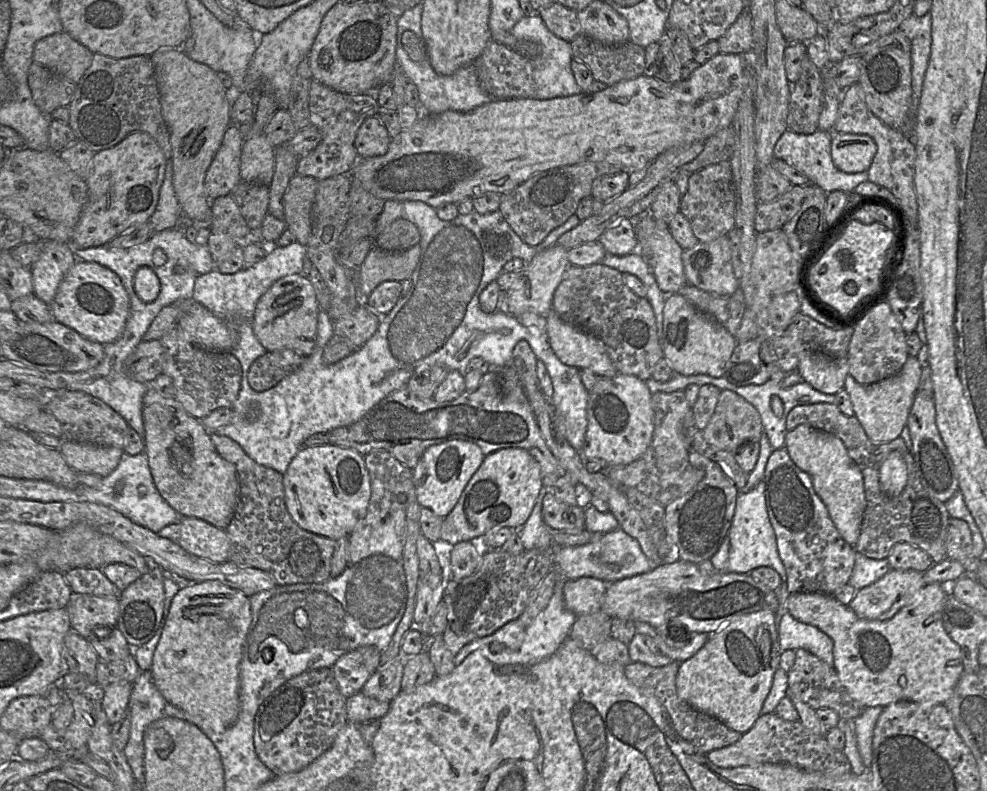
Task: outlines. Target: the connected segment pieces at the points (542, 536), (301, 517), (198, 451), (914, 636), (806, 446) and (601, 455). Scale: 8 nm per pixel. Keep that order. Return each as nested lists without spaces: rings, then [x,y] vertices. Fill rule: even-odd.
[[[544,486],[542,487],[531,515],[523,527],[521,529],[517,529],[525,550],[546,549],[553,545],[553,529],[545,524],[542,517],[543,498],[546,493],[552,492],[553,489],[555,488],[546,488]]]
[[[333,444],[302,447],[289,464],[283,476],[286,508],[302,529],[333,540],[349,536],[365,517],[371,497],[370,476],[365,458],[357,451]]]
[[[150,386],[143,398],[144,453],[154,484],[164,500],[181,517],[196,517],[226,530],[238,502],[239,481],[234,464],[223,459],[211,441],[211,433],[200,420],[189,415],[174,397],[162,395]]]
[[[955,581],[933,584],[927,584],[922,587],[910,600],[910,602],[904,606],[900,611],[894,615],[891,619],[885,621],[879,620],[868,620],[859,618],[856,613],[849,607],[849,605],[843,605],[840,603],[834,595],[827,595],[822,593],[792,593],[789,594],[786,600],[787,611],[798,621],[813,625],[821,630],[823,633],[828,635],[833,640],[833,665],[834,669],[837,672],[840,682],[851,696],[852,699],[859,702],[863,707],[886,707],[891,703],[897,701],[913,701],[919,703],[935,703],[935,704],[944,704],[953,694],[954,688],[959,681],[960,677],[964,673],[964,665],[962,661],[962,649],[960,646],[955,643],[951,637],[948,635],[944,629],[943,620],[942,620],[942,611],[945,603],[945,599],[949,595],[953,595]],[[901,676],[906,677],[905,687],[901,687],[898,684],[899,678]]]
[[[803,424],[792,431],[787,431],[784,449],[787,450],[796,466],[810,475],[814,490],[826,505],[839,534],[850,546],[854,547],[860,535],[866,501],[861,471],[848,455],[843,442],[832,434]]]
[[[618,373],[614,377],[599,377],[588,398],[588,427],[581,455],[585,460],[600,459],[607,466],[628,465],[641,458],[648,449],[654,431],[652,394],[646,382],[633,375]]]

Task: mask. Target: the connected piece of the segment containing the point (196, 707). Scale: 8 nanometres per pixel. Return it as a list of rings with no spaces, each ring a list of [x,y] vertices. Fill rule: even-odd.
[[[219,581],[191,582],[173,597],[150,669],[153,682],[164,698],[188,714],[202,719],[201,728],[223,732],[239,715],[239,665],[252,621],[250,598],[241,590]]]

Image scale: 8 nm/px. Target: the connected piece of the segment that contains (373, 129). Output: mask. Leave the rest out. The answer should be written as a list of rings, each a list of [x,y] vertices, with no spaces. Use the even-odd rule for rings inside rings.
[[[371,116],[358,128],[354,146],[359,159],[364,159],[386,154],[391,140],[380,118]]]

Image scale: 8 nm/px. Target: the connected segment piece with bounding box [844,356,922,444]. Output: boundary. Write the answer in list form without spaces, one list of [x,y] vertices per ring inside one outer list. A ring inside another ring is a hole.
[[[908,356],[897,374],[873,384],[861,385],[848,373],[844,390],[849,395],[854,416],[872,443],[885,444],[900,436],[907,425],[908,415],[917,394],[921,370],[917,357]]]

